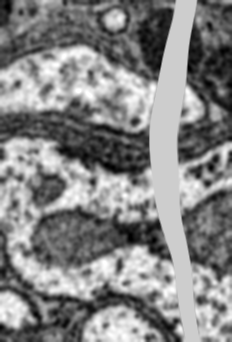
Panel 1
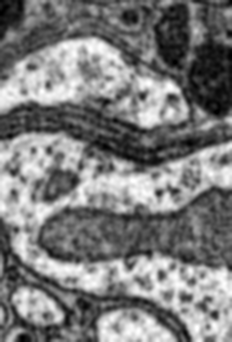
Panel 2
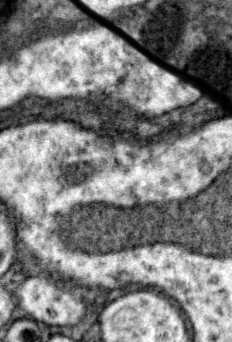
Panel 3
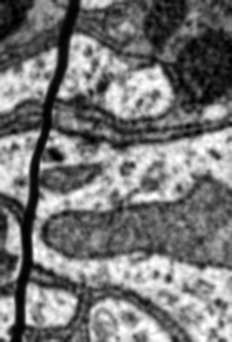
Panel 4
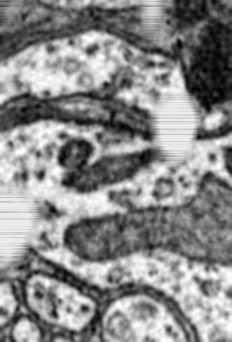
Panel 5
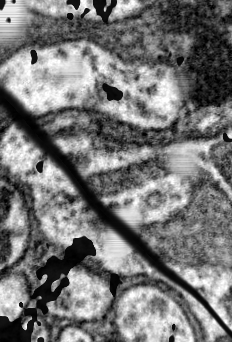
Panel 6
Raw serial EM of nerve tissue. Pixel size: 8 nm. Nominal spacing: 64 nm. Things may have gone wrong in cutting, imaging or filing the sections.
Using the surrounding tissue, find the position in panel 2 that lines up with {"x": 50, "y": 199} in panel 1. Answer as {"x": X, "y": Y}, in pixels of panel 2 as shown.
{"x": 51, "y": 200}

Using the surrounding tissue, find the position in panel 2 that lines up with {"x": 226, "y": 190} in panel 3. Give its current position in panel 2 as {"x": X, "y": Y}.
{"x": 212, "y": 203}

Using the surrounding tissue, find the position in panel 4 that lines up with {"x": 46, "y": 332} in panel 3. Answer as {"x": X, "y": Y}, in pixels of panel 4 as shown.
{"x": 33, "y": 338}

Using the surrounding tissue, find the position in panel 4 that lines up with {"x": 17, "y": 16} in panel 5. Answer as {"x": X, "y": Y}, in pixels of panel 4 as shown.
{"x": 34, "y": 17}

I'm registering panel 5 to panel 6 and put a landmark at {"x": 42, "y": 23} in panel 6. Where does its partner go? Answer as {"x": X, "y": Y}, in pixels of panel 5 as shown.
{"x": 53, "y": 16}

